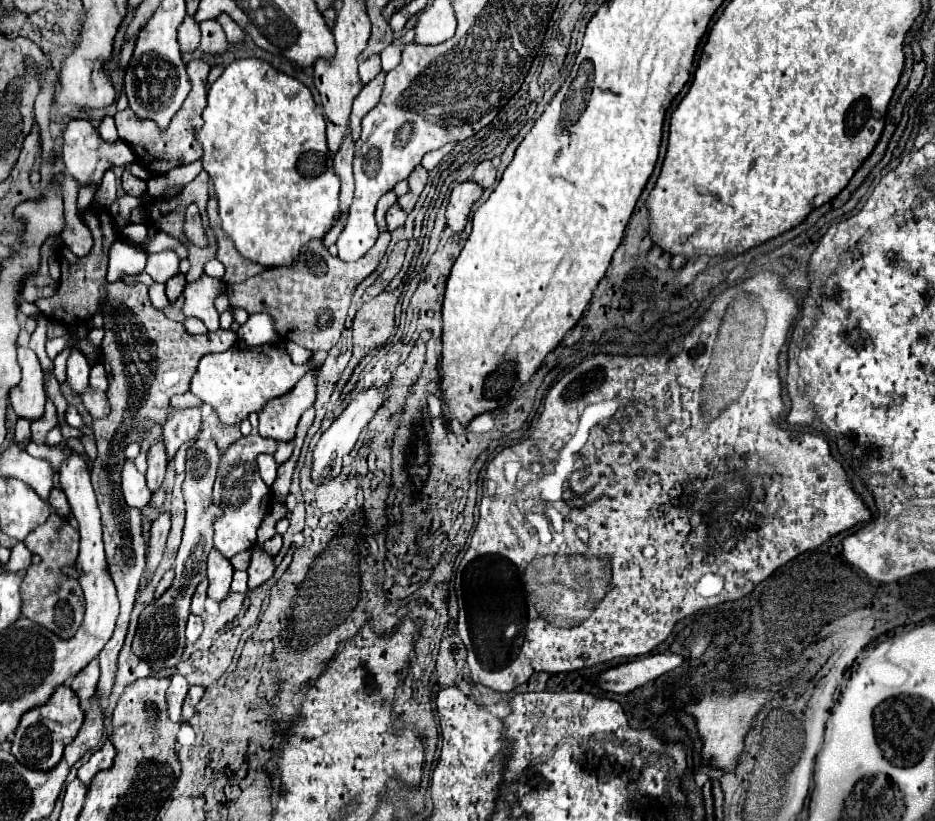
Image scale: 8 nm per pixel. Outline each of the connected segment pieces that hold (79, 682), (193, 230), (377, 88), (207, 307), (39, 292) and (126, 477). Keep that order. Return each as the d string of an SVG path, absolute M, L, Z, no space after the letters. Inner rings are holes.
M98 659L90 661L72 681L70 689L78 695L80 699L80 707L86 709L88 707L88 701L92 699L92 695L96 693L96 685L98 685Z
M190 205L188 211L186 211L184 229L186 229L188 239L190 239L194 245L198 245L198 247L206 247L206 245L208 245L208 239L206 239L204 227L202 227L202 219L200 219L200 213L198 213L198 207L196 207L196 205Z
M380 71L370 83L364 85L360 97L354 101L352 115L350 115L350 133L352 133L354 143L360 139L360 121L362 121L362 117L364 117L372 107L376 107L376 103L380 101L382 87L384 87L384 77L386 77L386 73Z
M202 275L196 283L188 283L184 289L184 307L182 313L186 317L195 317L204 322L210 332L219 329L219 313L214 306L216 295L224 293L226 285L220 279L212 279Z
M46 245L44 249L42 249L42 263L40 263L40 271L34 275L34 277L30 277L26 283L24 283L24 287L22 287L22 299L24 301L28 301L28 303L34 303L36 299L42 299L42 297L52 297L54 293L56 293L56 287L58 287L58 283L50 277L50 273L48 273L48 255L52 253L52 249Z
M128 459L122 465L122 473L120 473L120 489L122 489L122 497L126 501L128 507L134 509L144 509L152 497L152 493L146 487L146 477L136 469L134 461Z

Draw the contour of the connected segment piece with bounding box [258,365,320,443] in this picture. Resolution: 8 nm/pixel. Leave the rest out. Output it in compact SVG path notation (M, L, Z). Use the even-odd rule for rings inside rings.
M316 365L308 369L306 375L286 395L276 397L262 407L262 411L258 413L262 437L272 437L278 443L294 439L298 419L316 401L318 369L320 367Z

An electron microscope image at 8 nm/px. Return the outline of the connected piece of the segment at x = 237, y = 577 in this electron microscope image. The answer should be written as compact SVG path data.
M234 571L234 579L232 579L232 591L238 593L246 593L248 591L248 573L246 571Z

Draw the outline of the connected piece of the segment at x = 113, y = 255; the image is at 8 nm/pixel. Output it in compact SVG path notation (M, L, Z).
M118 239L110 247L110 263L108 263L108 277L112 283L120 281L120 275L136 275L144 271L146 263L146 253L140 251L138 247L126 243L124 239Z

